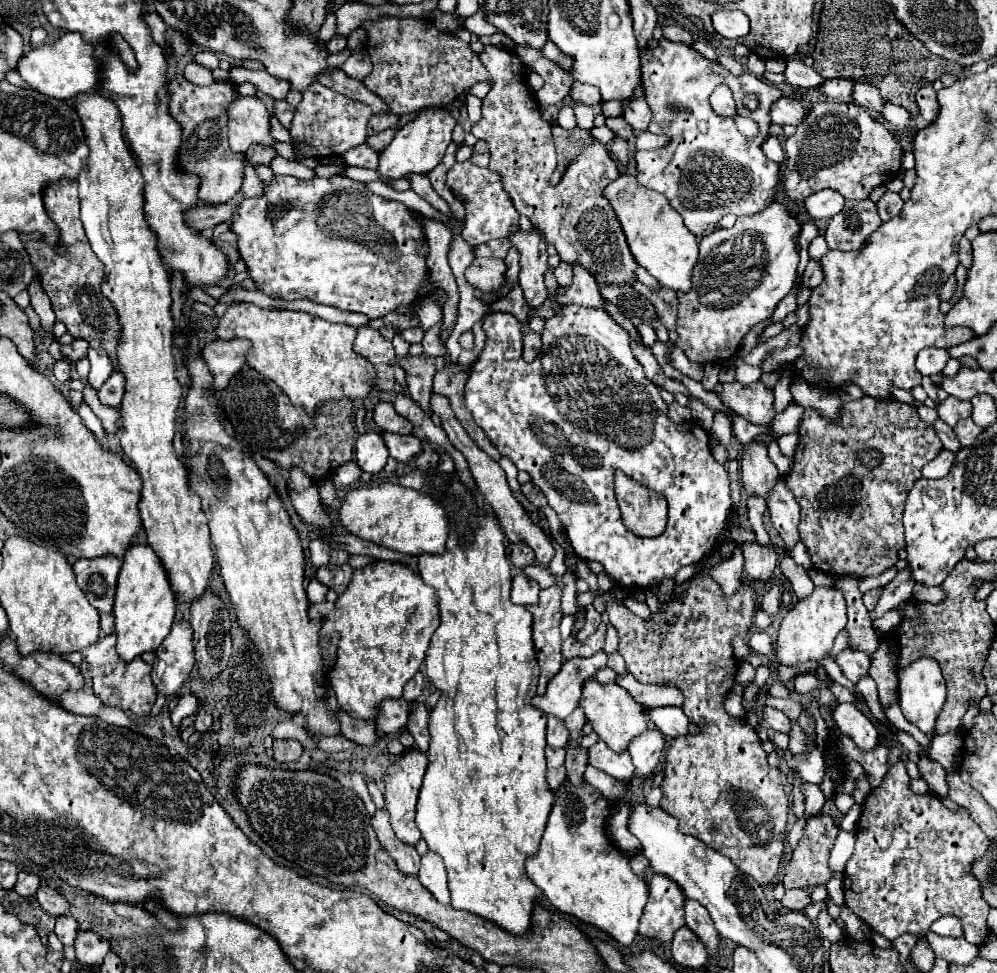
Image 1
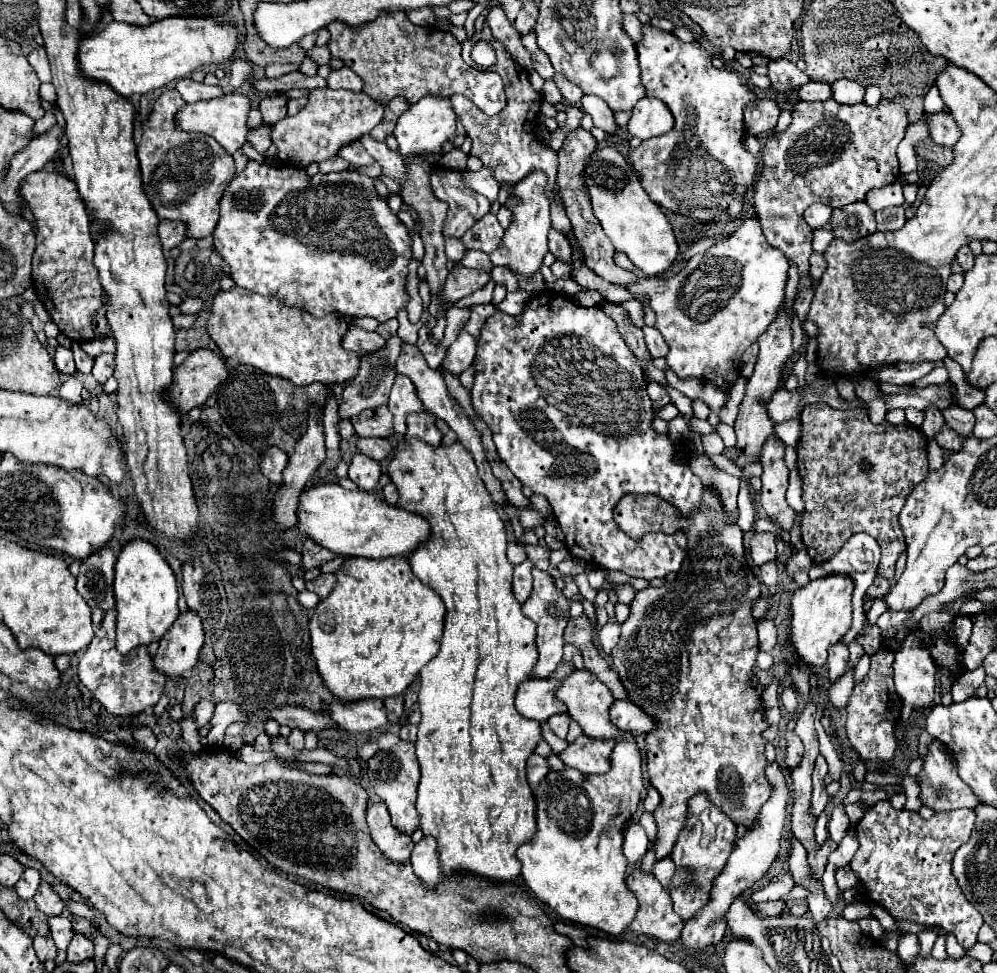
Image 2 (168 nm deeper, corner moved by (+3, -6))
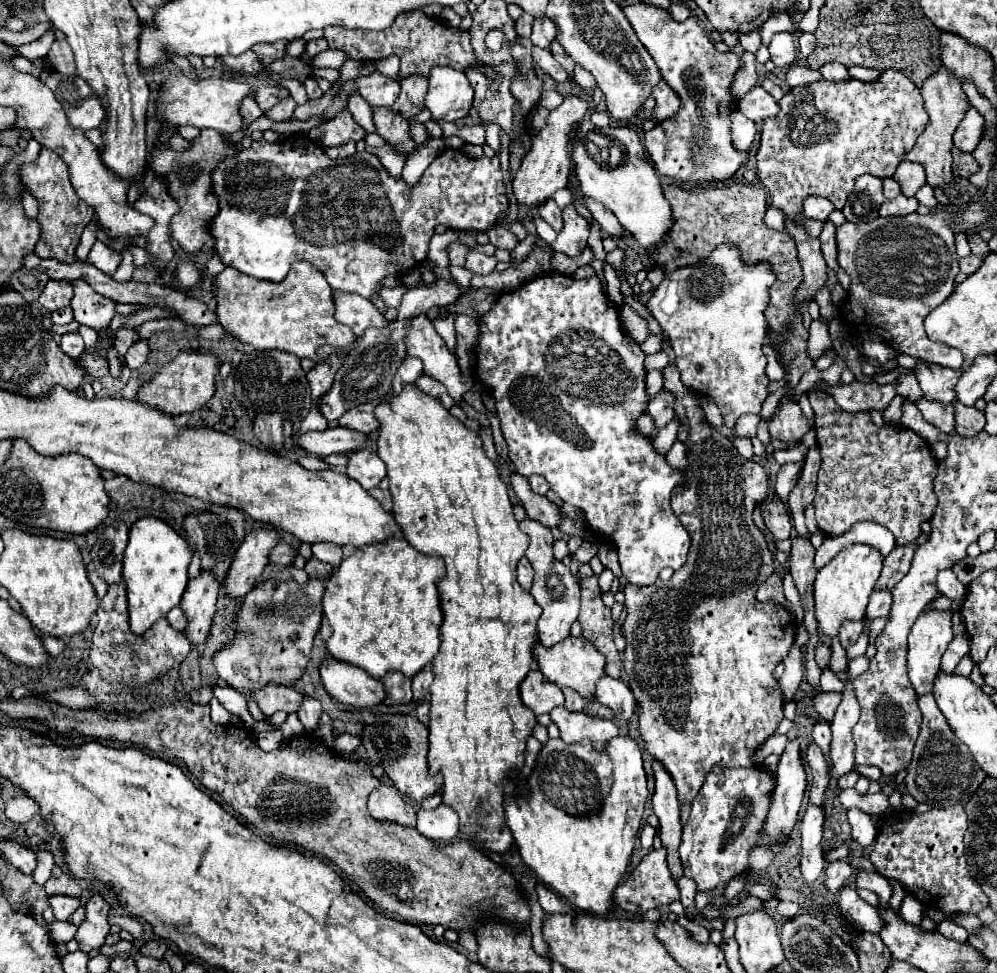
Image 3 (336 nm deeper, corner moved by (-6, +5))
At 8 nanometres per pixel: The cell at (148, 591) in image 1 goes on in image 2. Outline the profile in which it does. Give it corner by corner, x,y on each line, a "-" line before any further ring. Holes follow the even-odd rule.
135,539
121,549
115,565
113,589
117,609
117,651
123,655
139,645
161,641
179,617
175,575
159,551
147,541

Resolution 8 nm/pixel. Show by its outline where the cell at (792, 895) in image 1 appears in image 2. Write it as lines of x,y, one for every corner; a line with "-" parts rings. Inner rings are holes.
777,899
777,901
769,901
769,903
759,903
757,905
757,913
761,917
779,917
779,915
783,915
785,907
787,907
787,903

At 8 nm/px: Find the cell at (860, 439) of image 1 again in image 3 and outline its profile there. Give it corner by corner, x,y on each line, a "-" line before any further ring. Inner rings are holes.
816,390
808,396
814,408
814,428
816,440
822,454
822,466
818,472
818,488
814,498
816,508
816,522
824,534
840,536
848,532
860,520
874,520
886,526
894,536
896,542
914,542
920,536
920,524
930,520
938,498
934,494
934,478
938,474
938,464
930,452
928,442
924,442
918,434
904,426
884,424
882,428
874,426
870,414
850,414
840,408
830,410
830,394
822,394

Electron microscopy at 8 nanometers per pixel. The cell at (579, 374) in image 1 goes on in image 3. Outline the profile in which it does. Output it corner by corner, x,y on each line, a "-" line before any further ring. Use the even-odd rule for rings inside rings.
550,272
546,276
534,278
528,284
518,286
516,290
500,294
496,304
486,314
482,314
478,318
478,328
480,328
480,334
478,334
478,346
476,346
474,376
478,382
482,382
490,388
494,400
496,400
496,410
498,410
502,434
508,444
508,456
516,464
516,472
526,478
532,474
544,476
546,482
550,484
550,490
554,490
564,502
582,510
588,524
592,526
592,530
610,538
612,544
616,546
624,578
630,584
648,586
658,580
658,574
662,568
672,568
672,570
682,568
686,562
688,548
690,548
690,534
686,532
686,528
680,524
680,520
676,518
676,514
670,508
670,494
672,494
674,486
678,486
678,482
682,482
682,472
676,468
670,468
666,464
666,458
654,452
652,440
634,430
634,422
646,410
646,384
644,384
644,378
646,378
644,356
646,354
640,350
638,344
634,344
624,334
618,308
612,302
608,302
608,298
600,292
598,276
588,276
588,278
578,280
578,278
572,278
566,274

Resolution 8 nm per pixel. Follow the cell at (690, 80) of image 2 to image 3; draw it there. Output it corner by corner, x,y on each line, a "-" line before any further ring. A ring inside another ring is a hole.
646,2
626,6
624,14
638,40
646,46
646,50
658,64
662,78
680,94
682,100
680,110
674,118
660,122
644,136
644,146
658,174
686,182
724,180
734,176
748,158
748,152
738,152
732,146
728,116
736,106
730,84
736,70
740,68
740,58
732,52
716,52
710,38
704,30
700,30
694,18
678,24
668,10
656,8

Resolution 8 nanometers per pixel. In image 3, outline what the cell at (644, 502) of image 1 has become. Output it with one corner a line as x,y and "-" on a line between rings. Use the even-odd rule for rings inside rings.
674,362
662,368
662,376
664,390
674,396
674,412
680,422
678,440
688,448
688,470
684,470
684,480
672,492
672,510
690,532
692,546
686,564
670,580
658,580
652,586
624,586
624,606
628,610
624,622
624,670
640,708
638,730
646,742
646,750
672,774
680,802
690,802
714,764
754,766
754,750
774,734
778,722
784,718
784,698
772,672
792,648
796,618
784,606
756,600
760,582
774,572
774,554
752,520
756,504
768,492
764,466
740,456
724,434
706,424
700,402
682,386

